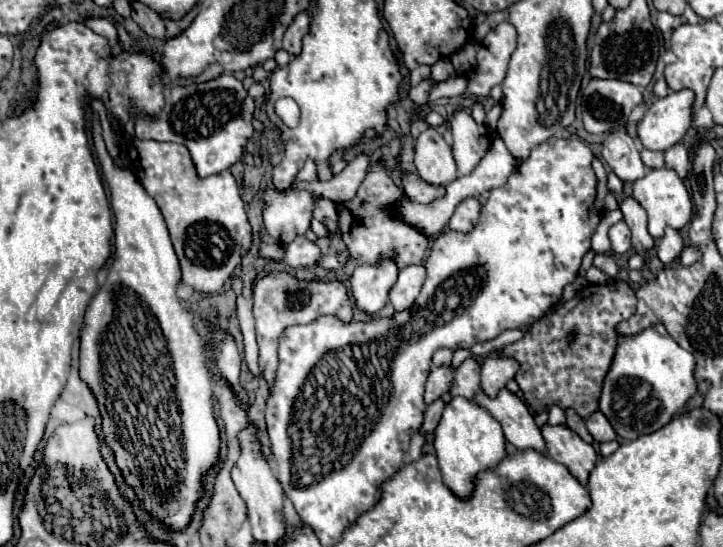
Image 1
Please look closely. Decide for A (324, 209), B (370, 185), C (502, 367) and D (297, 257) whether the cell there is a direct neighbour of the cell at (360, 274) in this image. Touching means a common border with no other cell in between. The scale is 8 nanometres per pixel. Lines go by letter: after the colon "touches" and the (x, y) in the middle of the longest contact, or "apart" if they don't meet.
A: apart
B: touches (378, 260)
C: apart
D: apart

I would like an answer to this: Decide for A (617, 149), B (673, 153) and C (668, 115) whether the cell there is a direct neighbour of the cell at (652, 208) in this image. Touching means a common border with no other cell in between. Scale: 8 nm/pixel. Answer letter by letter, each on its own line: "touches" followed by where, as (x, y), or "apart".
A: touches (638, 177)
B: touches (676, 172)
C: apart

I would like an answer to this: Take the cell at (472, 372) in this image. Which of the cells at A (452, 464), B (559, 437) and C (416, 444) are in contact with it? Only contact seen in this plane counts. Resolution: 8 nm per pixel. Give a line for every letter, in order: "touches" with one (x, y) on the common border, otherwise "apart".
A: touches (461, 395)
B: apart
C: apart

